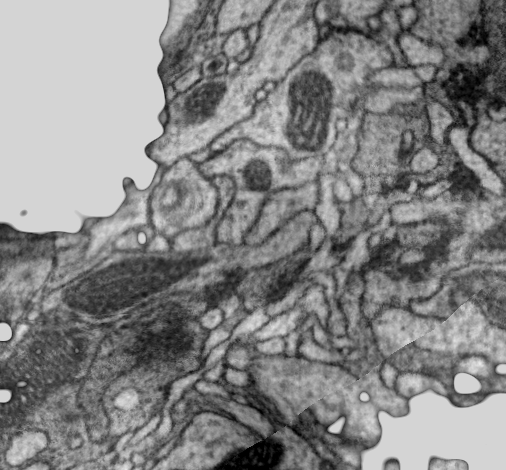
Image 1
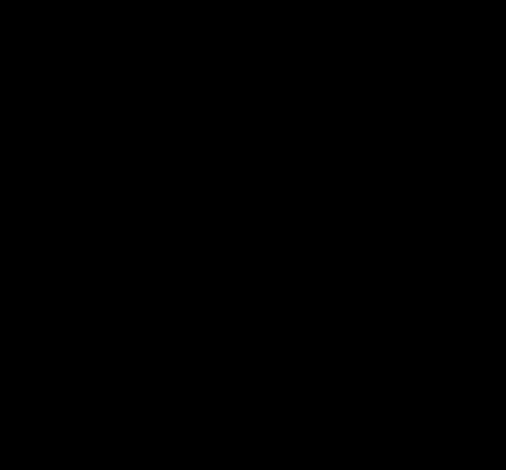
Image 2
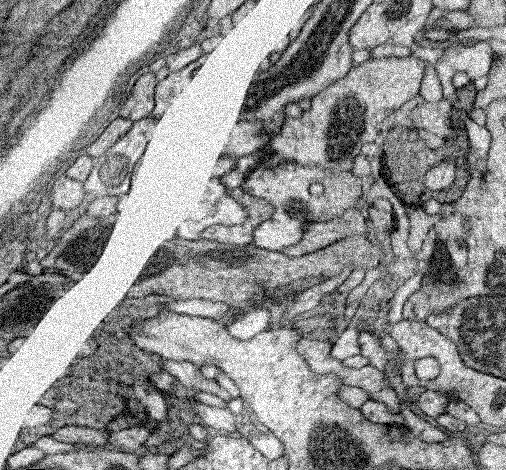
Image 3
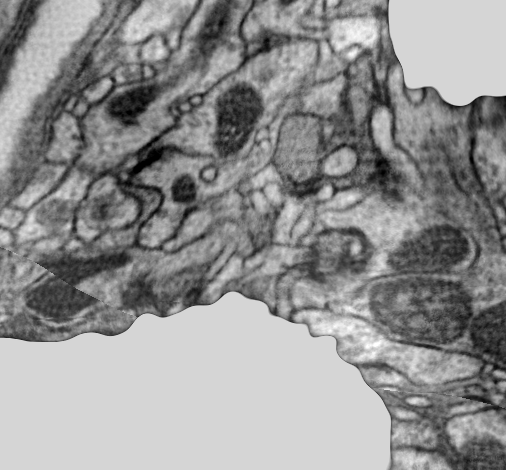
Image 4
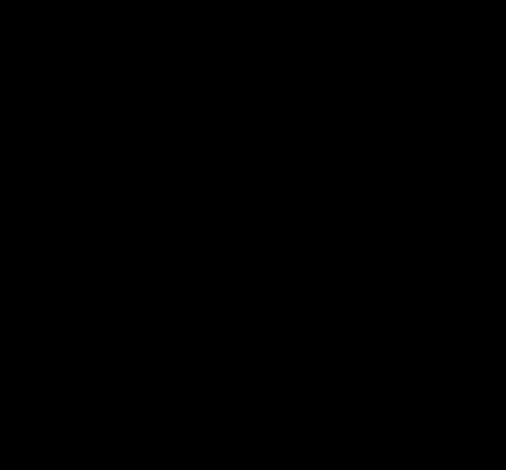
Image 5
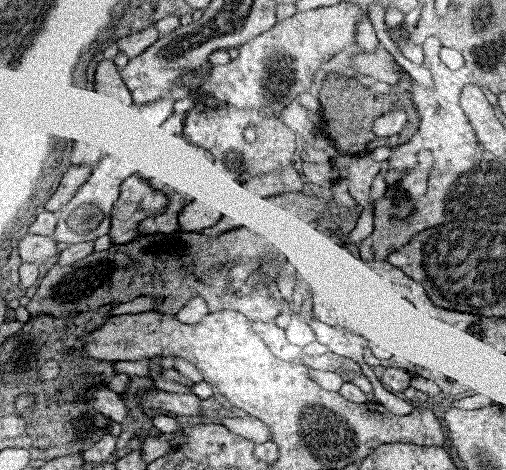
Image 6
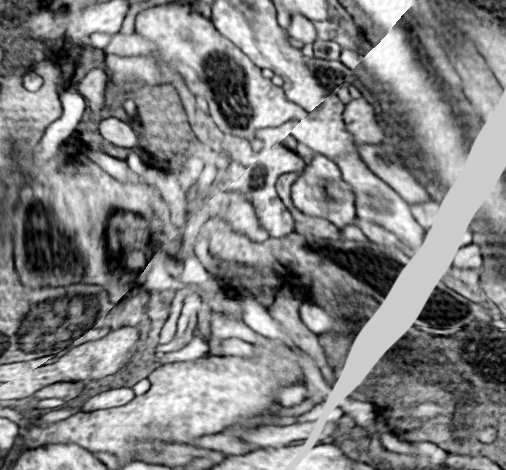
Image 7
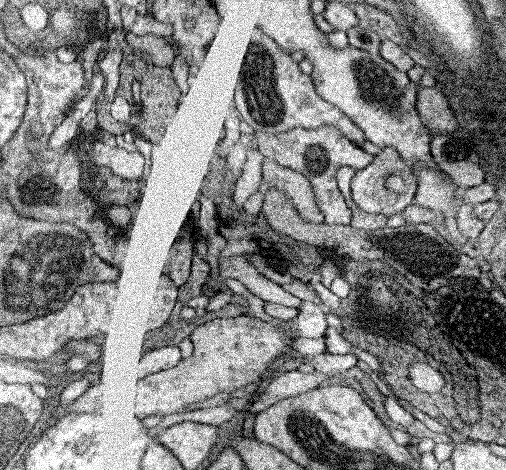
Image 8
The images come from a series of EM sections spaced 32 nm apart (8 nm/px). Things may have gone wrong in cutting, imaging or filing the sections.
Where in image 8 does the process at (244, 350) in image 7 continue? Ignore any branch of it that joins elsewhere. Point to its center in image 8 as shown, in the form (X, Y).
(279, 312)

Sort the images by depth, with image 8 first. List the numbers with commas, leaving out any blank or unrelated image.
8, 1, 7, 4, 3, 6

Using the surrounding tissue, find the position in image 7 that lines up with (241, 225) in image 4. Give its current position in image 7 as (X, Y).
(195, 227)

